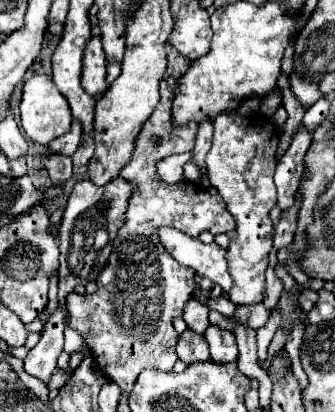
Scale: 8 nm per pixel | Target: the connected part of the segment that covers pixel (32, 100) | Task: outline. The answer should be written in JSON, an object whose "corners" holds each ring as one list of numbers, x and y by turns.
{"corners":[[43,74,31,76,23,86,23,100,21,100,19,108,21,108,21,126,23,126,25,134,33,142,43,144,43,146,47,146,51,140,63,136,65,132,69,132,71,122,73,122,71,108,69,108,65,96,53,84,51,76,43,76]]}

